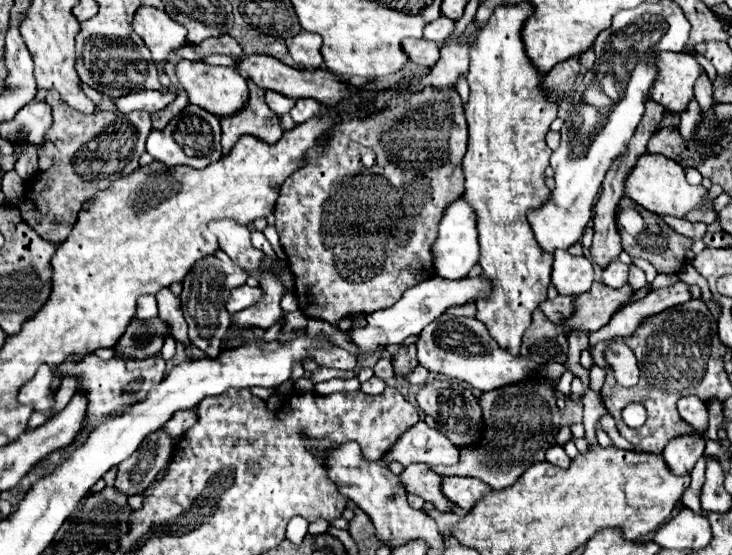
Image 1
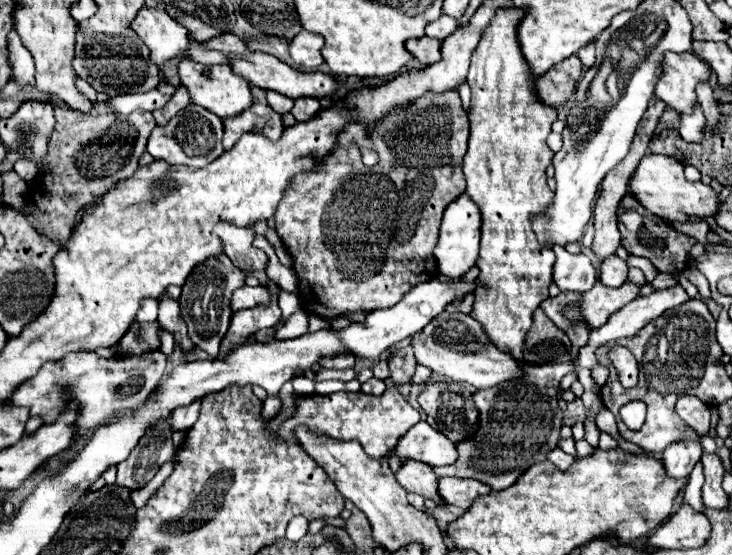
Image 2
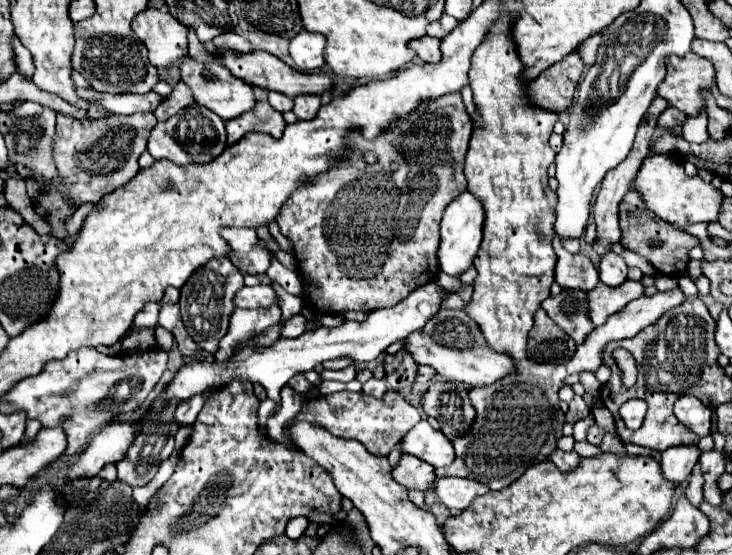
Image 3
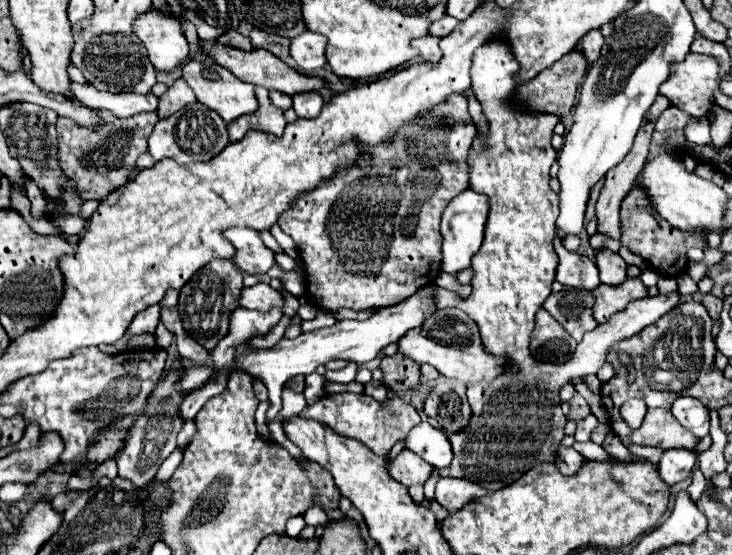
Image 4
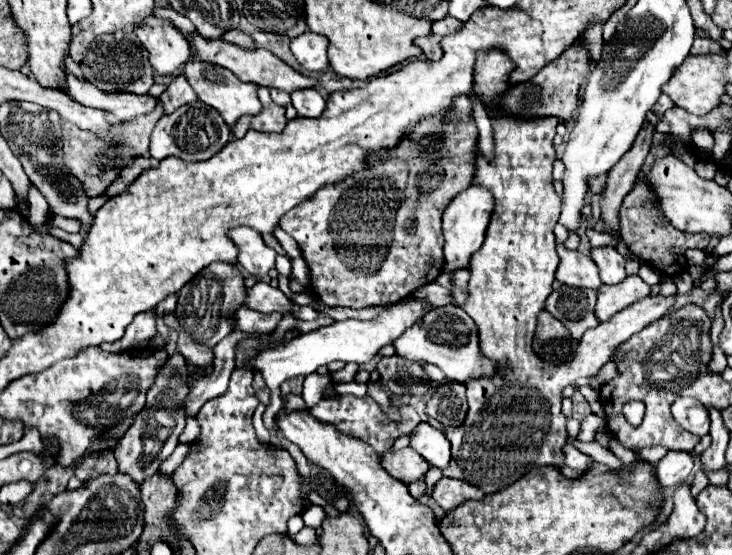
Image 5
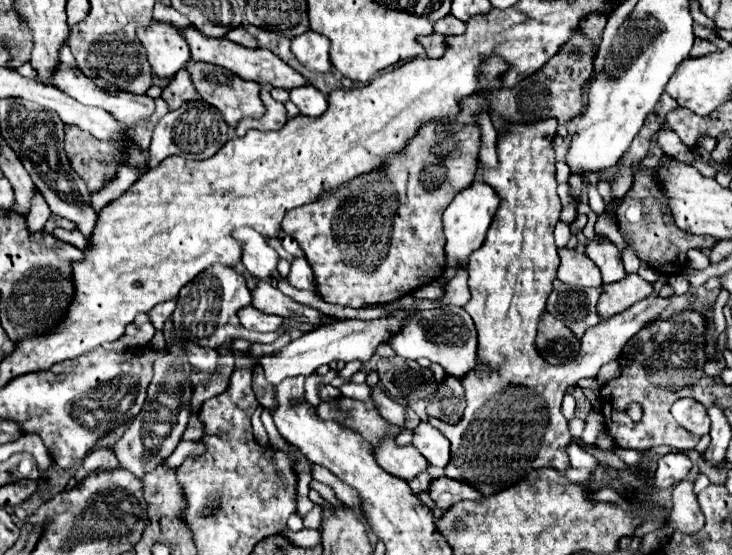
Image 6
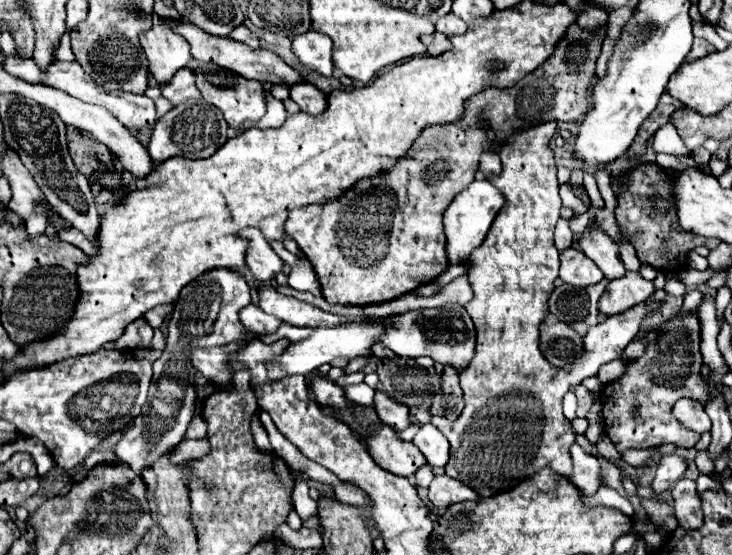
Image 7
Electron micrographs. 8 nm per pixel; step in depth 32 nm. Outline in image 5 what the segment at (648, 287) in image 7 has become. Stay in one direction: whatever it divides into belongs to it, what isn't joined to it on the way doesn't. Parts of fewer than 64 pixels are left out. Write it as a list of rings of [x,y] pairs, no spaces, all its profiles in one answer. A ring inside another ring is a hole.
[[[628,276],[624,282],[606,286],[602,284],[598,288],[598,302],[596,302],[596,318],[600,322],[606,322],[612,314],[624,310],[636,300],[642,300],[650,296],[650,286],[640,276]]]

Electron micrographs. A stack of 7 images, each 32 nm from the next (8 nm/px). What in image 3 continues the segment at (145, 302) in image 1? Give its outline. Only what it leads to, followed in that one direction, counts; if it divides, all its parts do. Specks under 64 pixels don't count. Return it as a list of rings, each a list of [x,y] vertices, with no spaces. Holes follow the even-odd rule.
[[[146,302],[134,318],[134,328],[156,328],[158,324],[158,302]]]

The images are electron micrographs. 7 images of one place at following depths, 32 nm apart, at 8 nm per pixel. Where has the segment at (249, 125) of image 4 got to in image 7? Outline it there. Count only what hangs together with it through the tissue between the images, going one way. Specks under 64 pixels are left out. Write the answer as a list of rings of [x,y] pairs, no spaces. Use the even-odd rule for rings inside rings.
[[[268,84],[264,86],[264,90],[266,90],[266,106],[268,106],[266,114],[264,114],[258,122],[244,122],[244,124],[238,128],[238,132],[246,132],[248,128],[262,128],[262,130],[264,130],[264,128],[280,128],[280,126],[284,124],[288,112],[284,110],[284,104],[282,104],[280,100],[272,98],[270,88],[272,88],[272,86],[268,86]]]

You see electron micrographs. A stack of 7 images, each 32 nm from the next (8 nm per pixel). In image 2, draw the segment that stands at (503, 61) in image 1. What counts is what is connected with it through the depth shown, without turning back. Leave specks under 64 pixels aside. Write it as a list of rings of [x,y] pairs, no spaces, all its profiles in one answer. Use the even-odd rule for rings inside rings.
[[[500,8],[500,10],[496,10],[496,16],[492,18],[490,26],[482,32],[478,46],[476,46],[474,52],[472,52],[470,72],[468,72],[468,78],[466,78],[466,82],[470,84],[470,90],[472,90],[470,110],[468,110],[470,140],[468,140],[468,152],[466,152],[466,156],[464,156],[466,194],[468,194],[468,198],[480,208],[480,218],[482,218],[482,220],[480,220],[480,256],[478,256],[476,266],[480,268],[478,280],[480,280],[484,286],[480,288],[480,292],[476,292],[472,318],[476,318],[476,320],[484,326],[488,338],[490,338],[502,352],[512,354],[516,360],[522,360],[522,344],[524,344],[524,336],[526,336],[526,332],[528,332],[528,328],[530,328],[530,324],[532,324],[532,312],[540,306],[542,300],[548,298],[548,286],[552,284],[552,264],[554,264],[554,260],[556,260],[556,256],[554,256],[552,250],[548,250],[548,248],[544,248],[544,246],[538,244],[536,234],[532,232],[532,224],[530,224],[530,216],[532,216],[532,214],[542,212],[548,204],[552,204],[552,190],[550,190],[548,184],[546,184],[546,168],[550,166],[554,152],[548,148],[546,138],[548,138],[548,132],[550,132],[552,122],[556,120],[556,108],[544,104],[544,102],[536,96],[536,88],[534,88],[536,76],[532,76],[532,70],[530,70],[528,62],[524,62],[526,58],[524,58],[524,54],[522,54],[522,50],[520,50],[520,40],[518,40],[518,24],[520,24],[520,20],[524,18],[524,14],[526,14],[526,10],[522,10],[522,8]]]

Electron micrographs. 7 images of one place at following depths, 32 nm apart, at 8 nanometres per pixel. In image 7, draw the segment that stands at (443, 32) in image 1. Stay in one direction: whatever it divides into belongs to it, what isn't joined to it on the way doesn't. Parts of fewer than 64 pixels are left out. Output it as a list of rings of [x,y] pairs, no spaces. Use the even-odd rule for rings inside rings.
[[[452,12],[448,16],[442,16],[436,22],[436,30],[446,34],[446,36],[454,36],[454,34],[464,34],[466,32],[466,22],[460,20],[458,16],[452,16]]]

